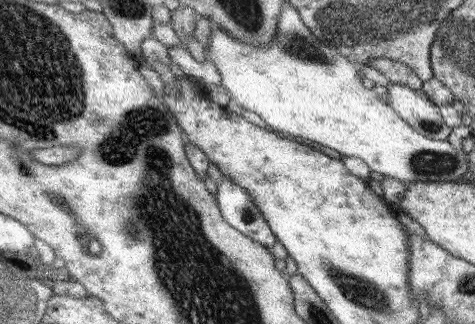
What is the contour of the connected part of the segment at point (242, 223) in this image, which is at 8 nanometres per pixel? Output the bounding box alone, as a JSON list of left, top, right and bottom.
[214,176,275,249]

